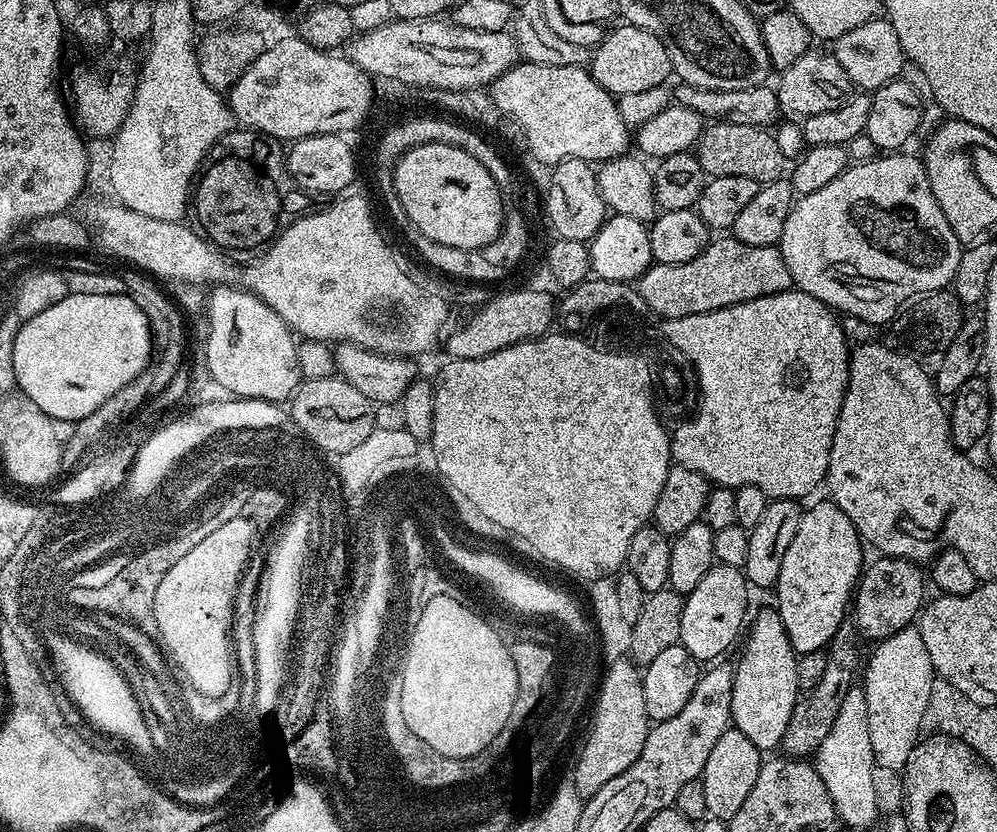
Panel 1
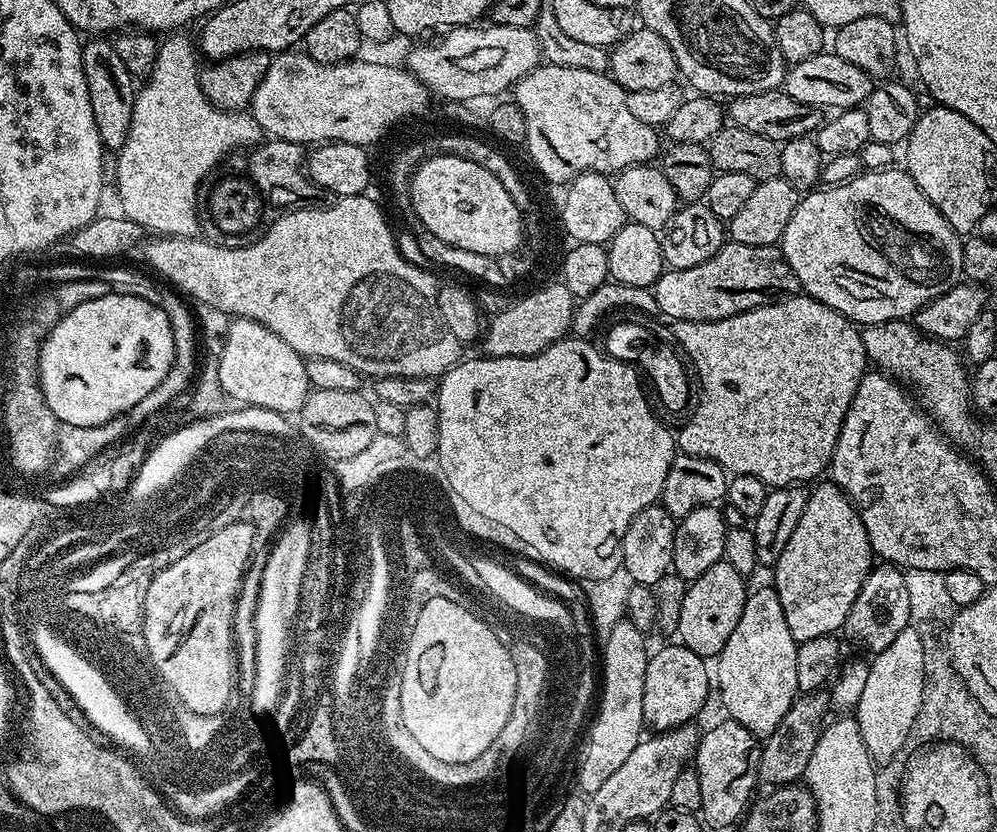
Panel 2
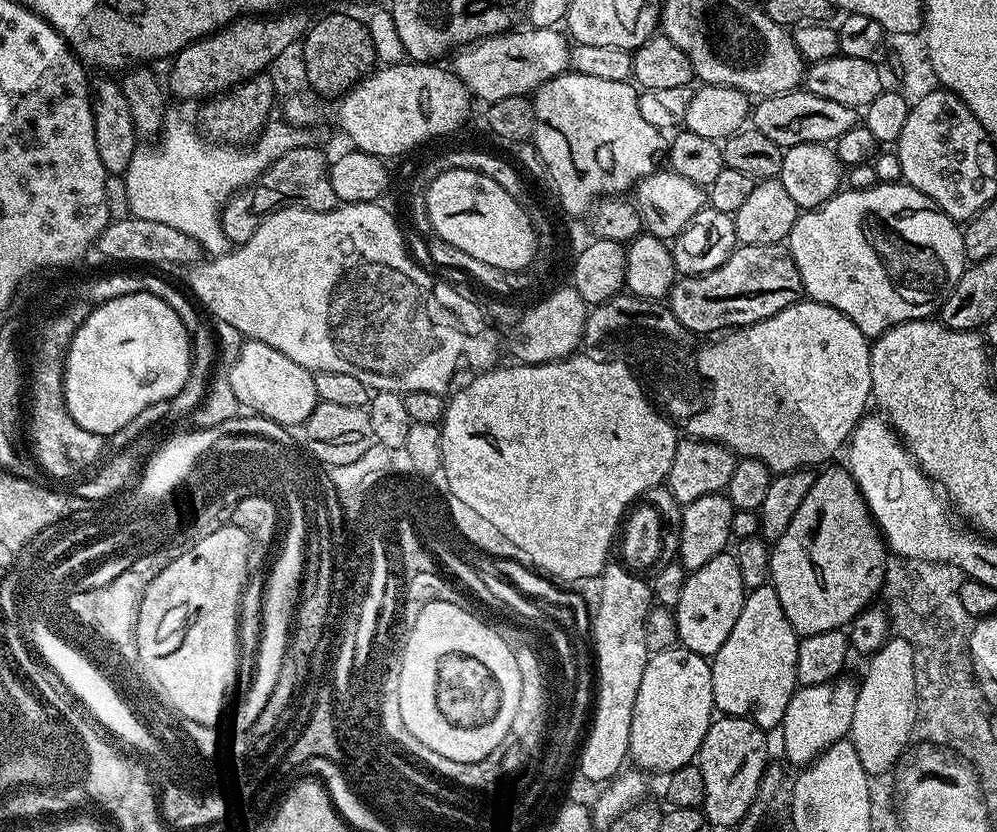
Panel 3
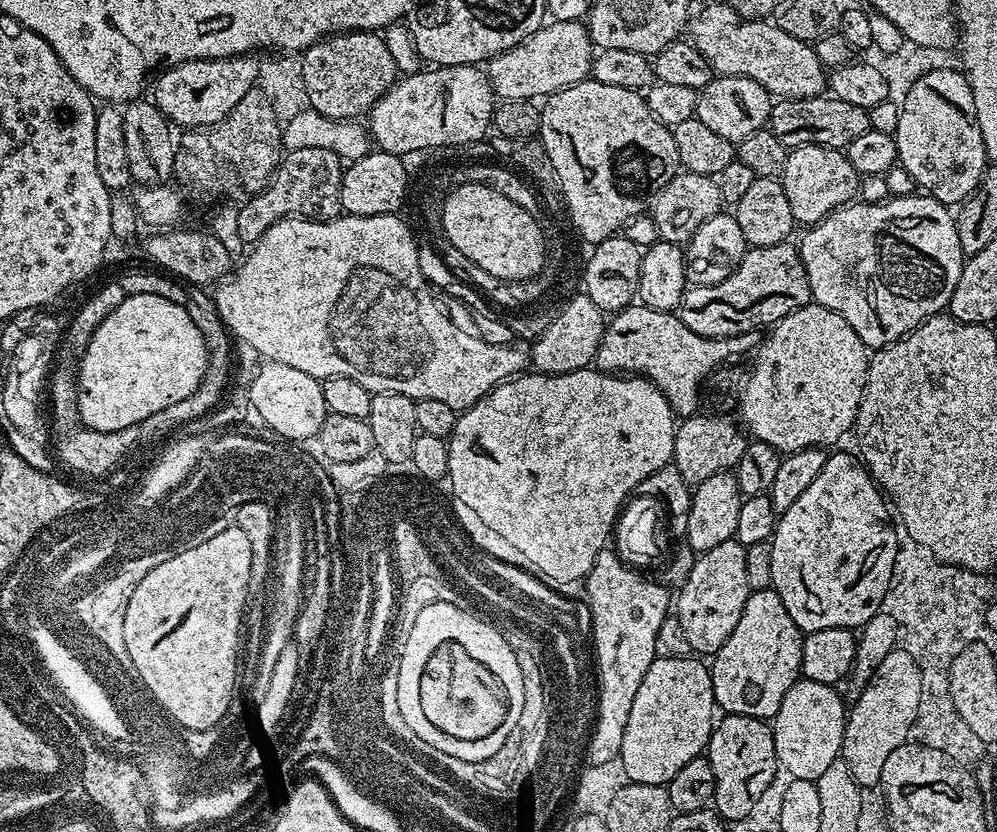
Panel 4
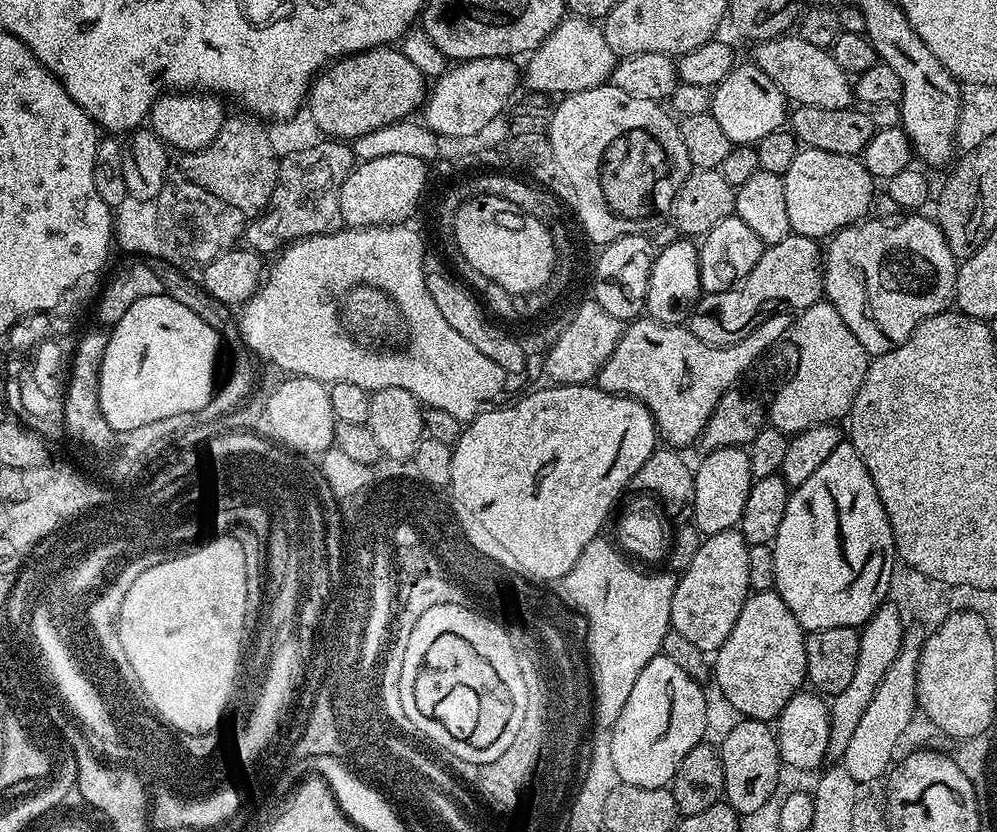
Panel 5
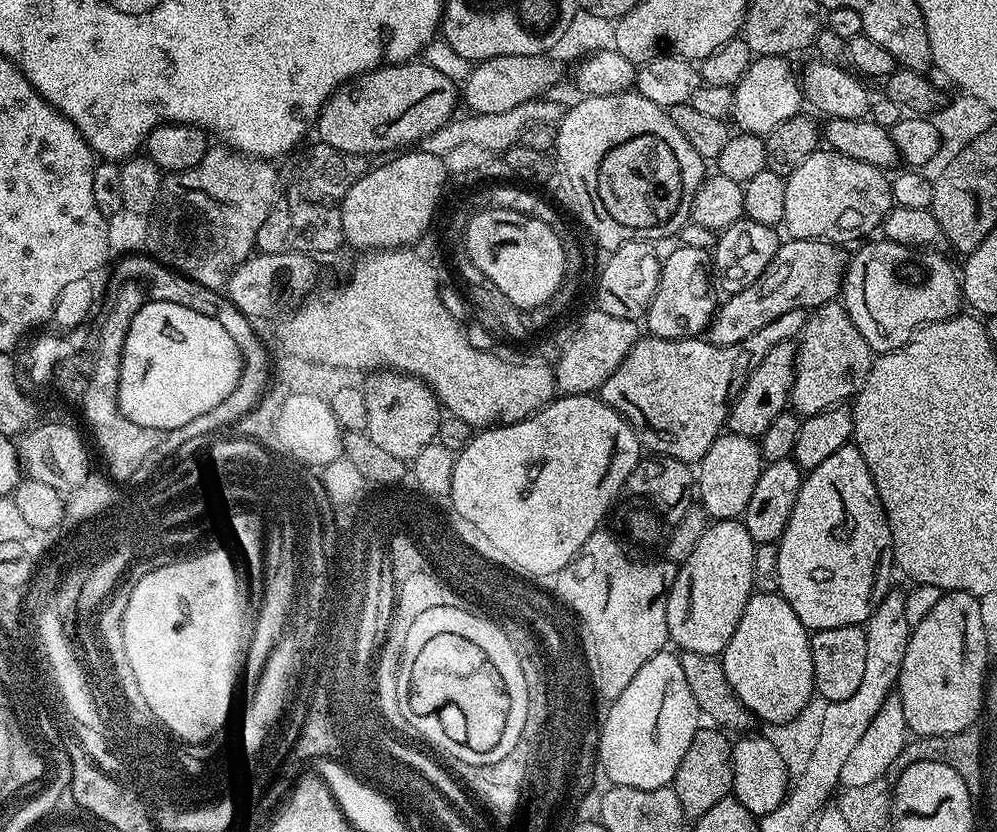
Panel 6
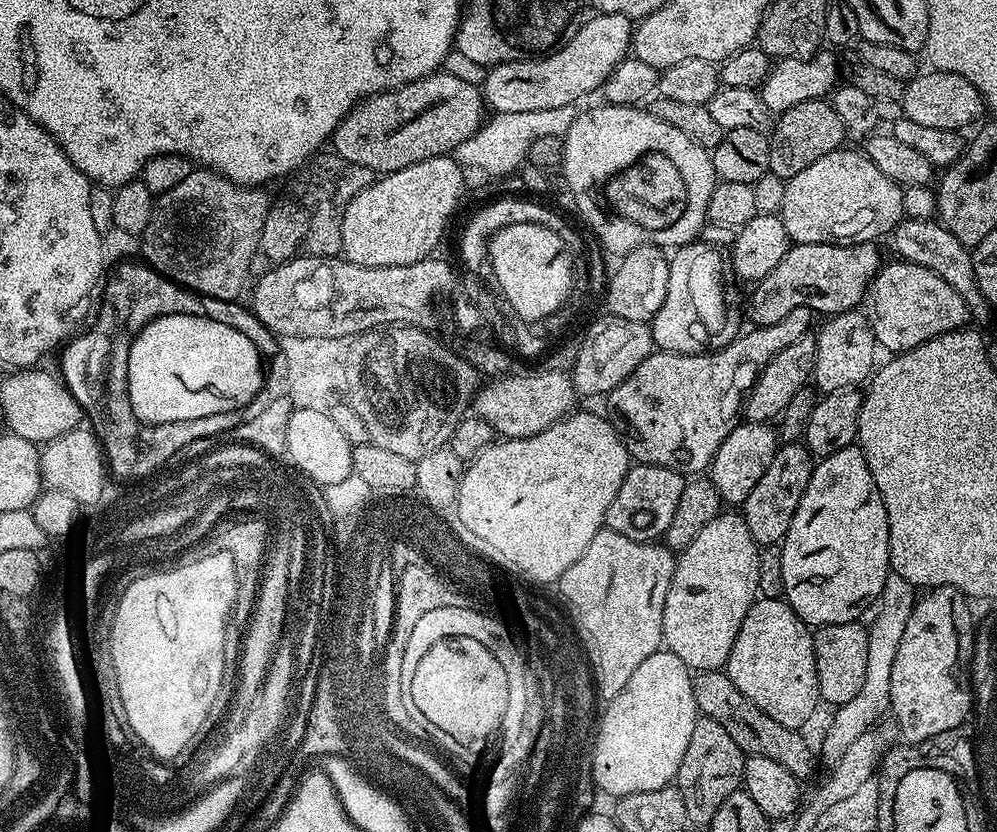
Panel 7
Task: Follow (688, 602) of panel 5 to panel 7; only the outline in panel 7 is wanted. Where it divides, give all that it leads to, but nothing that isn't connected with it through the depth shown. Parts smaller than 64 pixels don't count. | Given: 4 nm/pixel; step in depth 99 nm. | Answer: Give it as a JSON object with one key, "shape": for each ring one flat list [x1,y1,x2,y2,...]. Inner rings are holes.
{"shape":[[724,510,713,520,706,522,706,526,698,530,698,538,694,538,694,542,690,542,690,546,686,546,676,556,674,578,670,582,666,606,662,610,663,647,678,654,678,658,682,658,689,670,705,672,720,670,727,665,734,638,738,638,738,630,742,626,742,618,746,618,750,606,758,599,760,549,761,545,750,534,750,526,746,526,743,515,736,510]]}

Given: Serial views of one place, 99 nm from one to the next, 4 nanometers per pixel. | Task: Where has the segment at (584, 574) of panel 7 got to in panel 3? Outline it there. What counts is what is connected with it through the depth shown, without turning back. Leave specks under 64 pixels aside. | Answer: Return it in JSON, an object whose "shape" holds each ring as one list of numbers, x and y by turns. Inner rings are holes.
{"shape":[[612,562,598,580,600,605,596,610,594,608,590,620,594,649,594,711,578,759,578,772,588,780,611,780,629,759,634,702,638,698,638,686,642,686,642,670,646,670,650,655,646,646,644,623,648,609,654,604,651,587,645,581,643,584,639,578,641,577,635,571,629,570,623,563]]}

